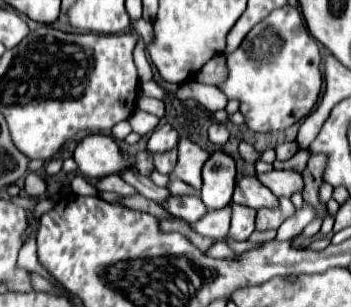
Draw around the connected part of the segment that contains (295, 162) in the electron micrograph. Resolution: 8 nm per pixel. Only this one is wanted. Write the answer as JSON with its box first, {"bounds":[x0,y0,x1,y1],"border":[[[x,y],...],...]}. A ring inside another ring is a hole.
{"bounds":[273,149,309,172],"border":[[[299,149],[298,152],[287,162],[273,162],[275,169],[292,169],[298,172],[302,172],[303,168],[306,167],[307,161],[309,159],[309,152],[307,150]]]}

